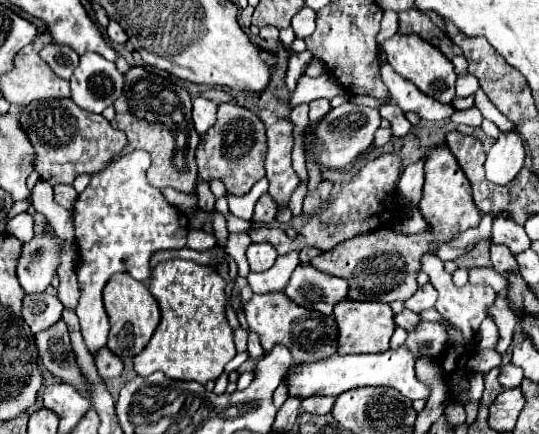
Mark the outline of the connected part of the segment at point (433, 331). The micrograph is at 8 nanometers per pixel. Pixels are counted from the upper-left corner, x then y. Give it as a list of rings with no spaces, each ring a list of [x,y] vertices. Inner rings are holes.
[[[418,322],[414,332],[408,332],[406,346],[414,358],[436,358],[446,350],[448,334],[438,322]]]

